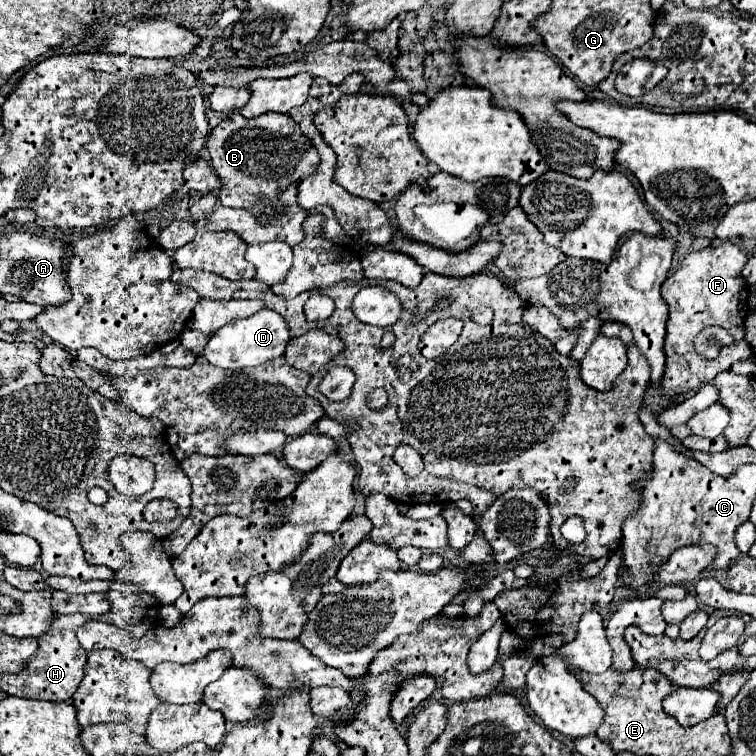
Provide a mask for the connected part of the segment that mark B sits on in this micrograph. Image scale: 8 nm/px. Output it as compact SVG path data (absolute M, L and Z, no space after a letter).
M232 111L210 131L206 149L212 167L224 181L224 187L218 193L220 203L248 211L252 211L258 201L274 205L288 185L298 185L304 177L316 173L316 165L320 163L320 155L312 141L308 141L290 115L282 113L246 119L238 111Z

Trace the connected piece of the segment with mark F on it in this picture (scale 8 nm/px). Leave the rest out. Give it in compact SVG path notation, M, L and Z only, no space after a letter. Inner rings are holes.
M722 243L718 247L706 247L686 255L680 263L680 269L670 275L662 285L662 297L670 307L670 319L666 323L666 371L664 381L660 381L660 397L652 393L652 389L644 395L644 405L650 413L658 415L660 411L668 409L668 397L682 397L690 391L696 391L704 383L710 383L718 373L729 370L732 363L740 359L752 357L752 347L744 339L744 319L748 315L748 289L742 281L740 273L746 265L748 257L744 251L734 243ZM718 325L728 329L734 341L729 346L723 346L715 359L704 359L694 349L696 335L708 327Z

